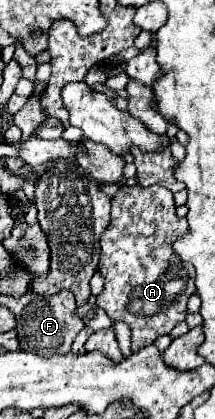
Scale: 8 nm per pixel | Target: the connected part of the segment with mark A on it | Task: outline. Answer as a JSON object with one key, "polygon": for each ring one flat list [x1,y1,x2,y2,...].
{"polygon":[[123,185,115,197,111,199,111,223,101,235,101,261,99,273,105,279,105,289,97,297,97,307,101,307,111,321,123,321,131,329,131,351,153,345,159,335,167,335,179,321,187,317,187,299,195,291,193,283,193,267,183,263,179,255,173,251,173,241,185,236,189,228,185,217,176,215,173,193,169,189,161,189,157,185,145,187,127,187]]}

